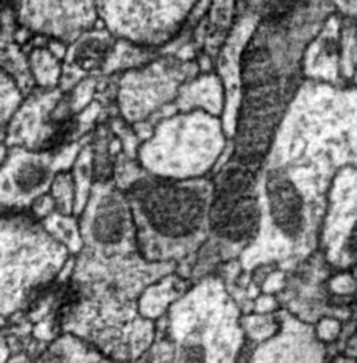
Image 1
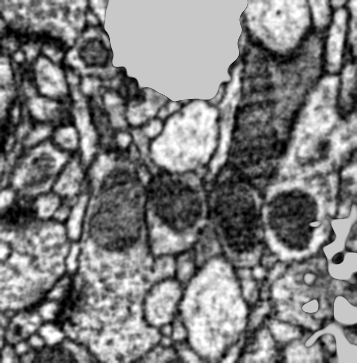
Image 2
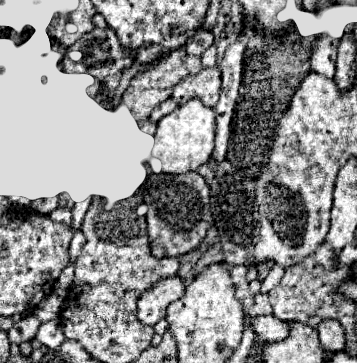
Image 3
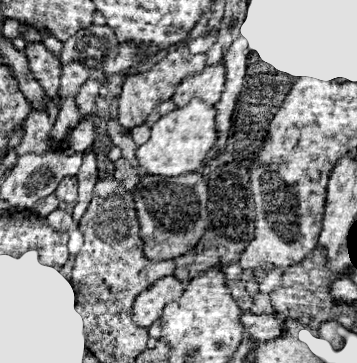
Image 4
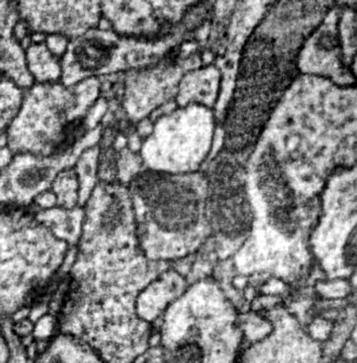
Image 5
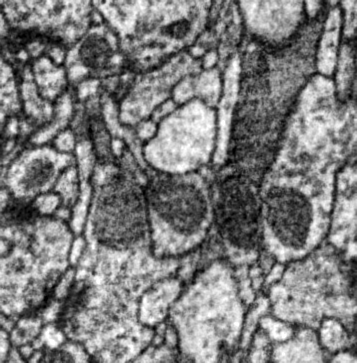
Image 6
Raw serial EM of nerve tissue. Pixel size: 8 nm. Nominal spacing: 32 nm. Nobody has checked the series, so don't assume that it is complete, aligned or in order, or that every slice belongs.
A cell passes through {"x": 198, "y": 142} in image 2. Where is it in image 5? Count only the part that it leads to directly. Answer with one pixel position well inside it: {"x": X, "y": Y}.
{"x": 180, "y": 142}

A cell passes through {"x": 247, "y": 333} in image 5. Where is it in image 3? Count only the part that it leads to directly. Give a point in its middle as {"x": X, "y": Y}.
{"x": 269, "y": 329}

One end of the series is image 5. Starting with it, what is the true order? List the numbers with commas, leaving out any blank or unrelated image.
5, 1, 4, 3, 6, 2

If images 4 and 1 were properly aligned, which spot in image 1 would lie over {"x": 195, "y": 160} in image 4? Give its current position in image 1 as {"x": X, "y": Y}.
{"x": 204, "y": 166}

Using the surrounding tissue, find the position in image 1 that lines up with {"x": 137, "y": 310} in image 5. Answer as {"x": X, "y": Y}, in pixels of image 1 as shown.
{"x": 140, "y": 308}

